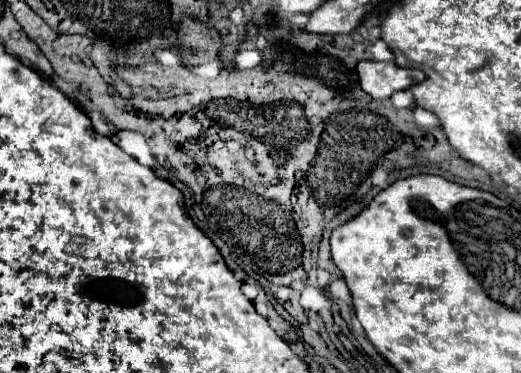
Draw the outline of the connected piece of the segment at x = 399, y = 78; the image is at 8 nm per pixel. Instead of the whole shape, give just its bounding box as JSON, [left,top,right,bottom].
[356,60,424,98]

